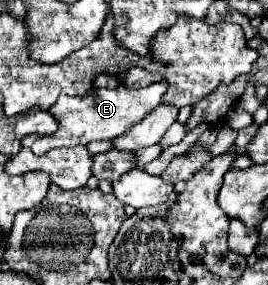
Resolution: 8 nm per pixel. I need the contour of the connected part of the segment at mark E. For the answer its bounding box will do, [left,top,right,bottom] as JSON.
[22,82,168,156]

